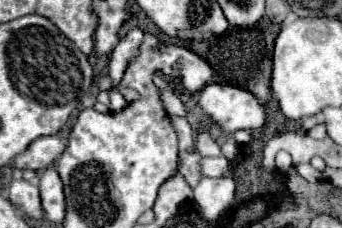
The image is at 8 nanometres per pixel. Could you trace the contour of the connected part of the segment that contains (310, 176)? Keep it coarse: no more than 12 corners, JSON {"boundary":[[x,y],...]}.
{"boundary":[[298,163],[294,169],[306,181],[316,183],[322,173],[310,163]]}

